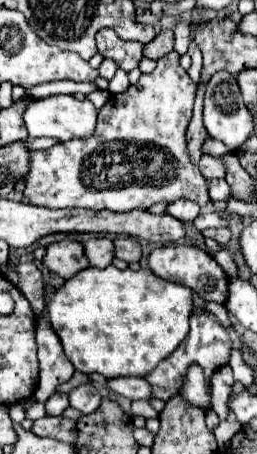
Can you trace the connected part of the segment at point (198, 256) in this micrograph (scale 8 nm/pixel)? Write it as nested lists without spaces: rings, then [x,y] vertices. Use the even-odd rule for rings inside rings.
[[[161,246],[151,252],[147,262],[149,262],[149,268],[159,278],[187,286],[193,292],[197,292],[203,300],[213,300],[213,302],[225,304],[227,292],[229,292],[229,276],[213,260],[213,256],[209,256],[205,250],[201,250],[197,246]]]

